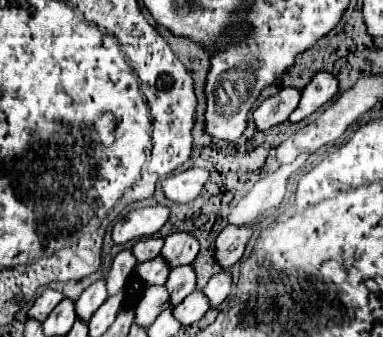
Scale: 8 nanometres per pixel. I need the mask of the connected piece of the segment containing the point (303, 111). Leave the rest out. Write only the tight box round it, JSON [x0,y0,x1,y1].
[289,71,337,123]

